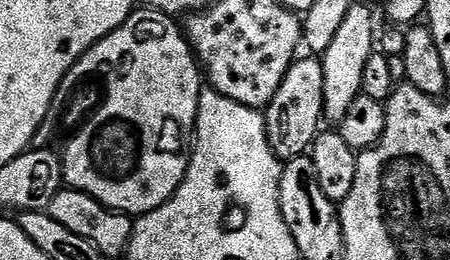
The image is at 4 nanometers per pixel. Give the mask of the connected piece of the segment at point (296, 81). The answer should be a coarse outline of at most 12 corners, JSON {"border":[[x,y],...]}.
{"border":[[319,59],[292,61],[264,125],[282,162],[322,131]]}

